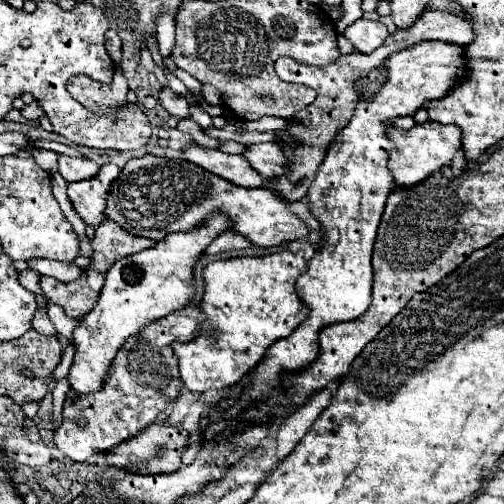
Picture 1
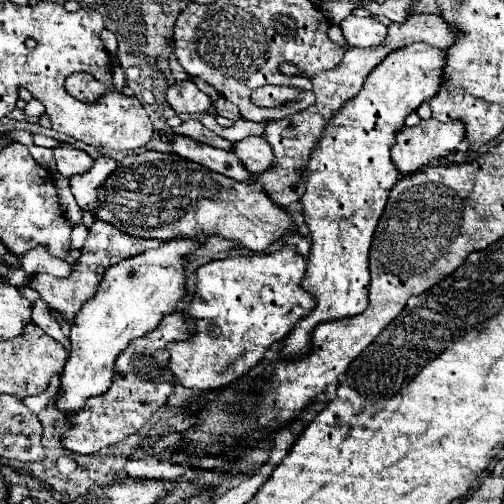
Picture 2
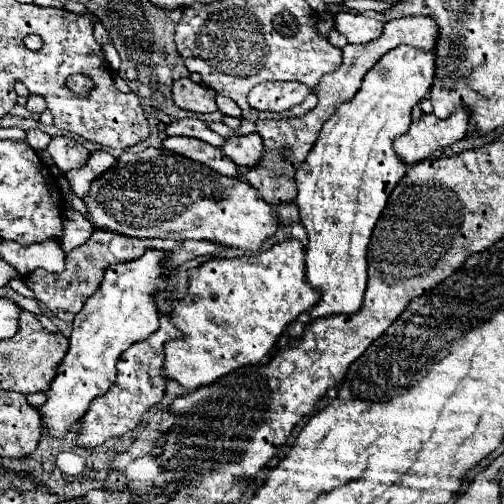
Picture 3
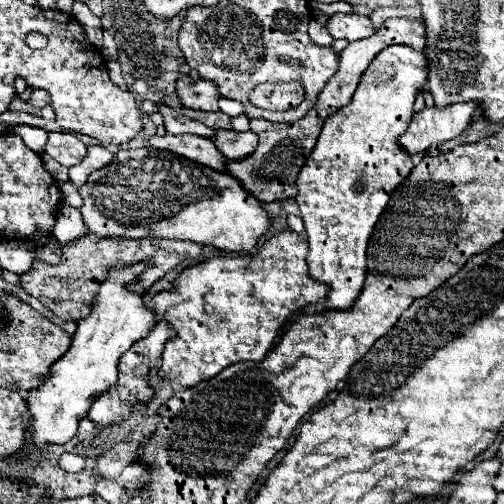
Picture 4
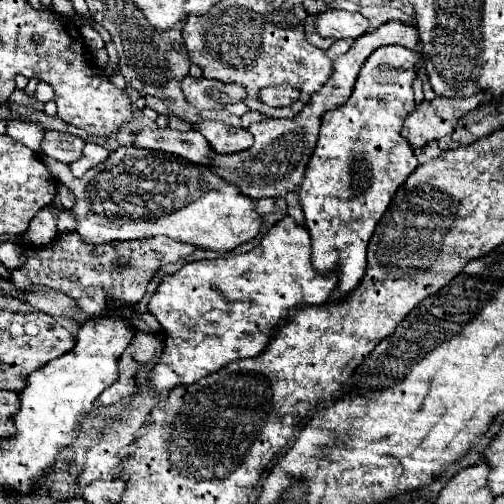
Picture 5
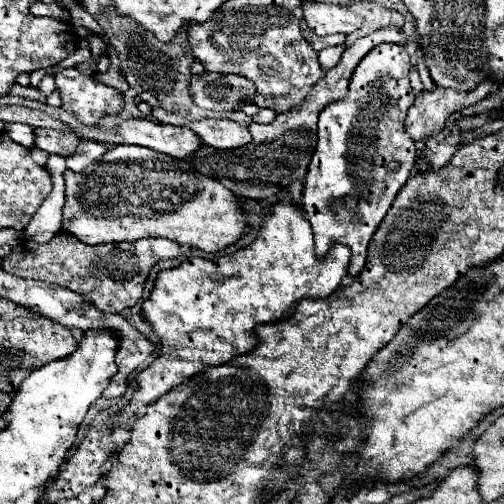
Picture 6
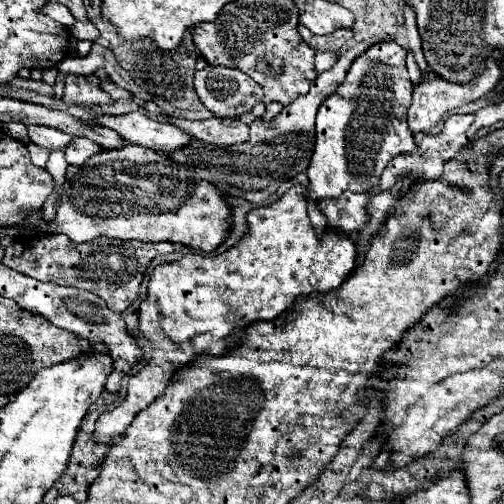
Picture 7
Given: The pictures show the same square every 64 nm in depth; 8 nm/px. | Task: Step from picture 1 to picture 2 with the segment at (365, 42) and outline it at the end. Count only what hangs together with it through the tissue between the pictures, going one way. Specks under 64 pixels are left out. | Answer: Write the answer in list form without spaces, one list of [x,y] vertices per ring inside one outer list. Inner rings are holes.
[[[354,14],[342,20],[340,28],[342,28],[342,34],[348,46],[356,46],[356,48],[374,48],[384,42],[386,32],[388,32],[388,28],[382,22],[378,22],[376,18],[372,16],[360,18]]]

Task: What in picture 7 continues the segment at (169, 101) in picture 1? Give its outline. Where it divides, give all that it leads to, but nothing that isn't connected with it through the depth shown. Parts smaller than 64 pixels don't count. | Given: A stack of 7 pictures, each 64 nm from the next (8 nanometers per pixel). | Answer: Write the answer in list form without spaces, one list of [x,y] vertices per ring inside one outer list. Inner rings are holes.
[[[204,68],[194,72],[194,90],[200,102],[218,118],[238,118],[262,100],[262,88],[234,68]]]

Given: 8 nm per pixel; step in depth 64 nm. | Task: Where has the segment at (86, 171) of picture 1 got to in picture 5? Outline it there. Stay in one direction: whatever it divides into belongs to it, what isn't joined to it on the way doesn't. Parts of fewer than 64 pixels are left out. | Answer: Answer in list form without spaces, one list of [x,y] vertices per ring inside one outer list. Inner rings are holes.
[[[46,130],[44,142],[42,142],[42,154],[58,160],[72,164],[82,156],[84,142],[76,136],[70,136],[66,132],[56,132],[56,130]]]

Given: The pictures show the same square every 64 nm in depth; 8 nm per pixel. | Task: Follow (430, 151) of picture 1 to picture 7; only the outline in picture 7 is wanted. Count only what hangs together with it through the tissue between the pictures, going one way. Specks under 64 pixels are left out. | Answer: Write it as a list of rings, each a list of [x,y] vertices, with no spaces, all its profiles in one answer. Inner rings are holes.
[[[496,50],[494,56],[488,60],[486,64],[486,70],[482,72],[482,76],[478,76],[474,82],[470,84],[450,84],[446,80],[442,80],[440,76],[436,76],[434,72],[428,72],[428,76],[422,80],[420,86],[414,88],[414,102],[412,106],[408,108],[408,128],[412,134],[418,134],[418,132],[424,132],[428,134],[440,120],[446,112],[462,106],[462,104],[468,104],[468,102],[474,102],[474,100],[480,100],[484,94],[488,94],[500,80],[502,76],[502,54]]]

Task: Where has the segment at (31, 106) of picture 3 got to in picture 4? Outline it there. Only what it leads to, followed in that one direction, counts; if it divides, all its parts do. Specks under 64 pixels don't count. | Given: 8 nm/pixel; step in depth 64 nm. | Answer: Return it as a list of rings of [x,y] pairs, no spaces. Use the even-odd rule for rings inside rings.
[[[34,90],[28,102],[30,102],[34,108],[43,108],[50,104],[50,96],[45,90]]]

